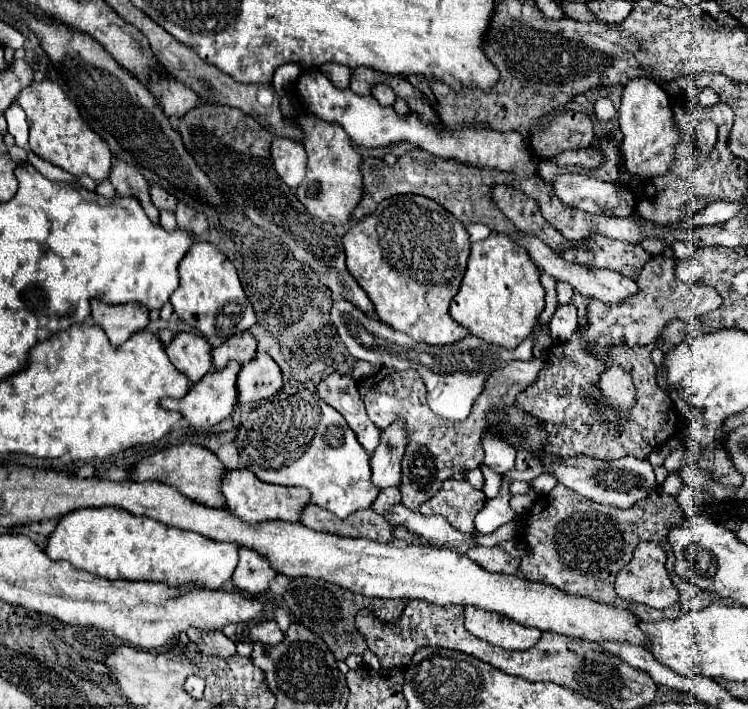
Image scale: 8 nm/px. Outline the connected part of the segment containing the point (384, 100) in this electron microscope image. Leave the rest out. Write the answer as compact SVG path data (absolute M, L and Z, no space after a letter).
M373 85L371 95L381 103L381 105L393 105L395 103L395 93L389 85Z

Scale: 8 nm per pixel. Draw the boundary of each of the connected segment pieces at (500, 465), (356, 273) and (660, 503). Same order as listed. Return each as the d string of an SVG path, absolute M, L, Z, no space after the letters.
M483 433L485 445L485 465L489 465L495 473L507 473L515 469L515 449L497 437L495 433Z
M423 195L389 197L379 203L369 217L357 221L345 233L343 247L347 255L349 273L367 293L377 317L383 323L407 333L413 341L427 345L449 345L469 335L469 331L465 331L465 327L455 323L449 315L449 303L457 295L461 279L465 275L471 241L465 225L439 203Z
M563 485L553 487L553 503L543 497L527 511L527 549L529 555L521 559L519 571L525 579L545 583L565 591L567 595L579 595L593 599L597 603L615 605L631 611L641 621L661 621L661 619L677 619L681 615L681 605L693 595L701 593L701 589L693 583L683 583L673 573L673 551L667 553L667 571L673 585L679 589L679 601L663 611L649 609L645 605L633 605L623 601L615 591L613 583L617 573L631 561L633 551L643 541L657 541L663 549L667 543L667 531L673 525L683 523L683 513L675 501L675 497L667 495L663 489L651 491L641 503L629 509L617 509L609 505L593 503L575 491L569 491Z

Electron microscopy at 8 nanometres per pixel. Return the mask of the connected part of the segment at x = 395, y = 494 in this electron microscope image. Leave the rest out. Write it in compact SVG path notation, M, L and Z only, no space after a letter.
M389 487L389 489L381 491L377 501L373 503L373 509L383 515L383 509L389 505L395 505L395 503L401 503L401 491L399 491L399 487Z

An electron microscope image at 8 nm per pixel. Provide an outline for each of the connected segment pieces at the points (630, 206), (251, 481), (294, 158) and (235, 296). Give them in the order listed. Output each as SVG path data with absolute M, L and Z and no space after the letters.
M565 173L553 179L551 187L561 203L593 215L603 213L609 217L629 217L637 205L637 197L631 189L587 175Z
M239 469L239 471L229 471L223 479L223 495L227 499L227 509L243 519L245 523L261 523L261 521L289 521L297 523L301 519L303 507L309 505L309 491L301 487L281 487L281 485L269 485L257 479L251 471Z
M275 137L271 143L271 159L277 175L289 187L297 187L305 179L307 153L301 141Z
M195 241L185 253L185 259L181 261L179 277L179 287L169 299L173 311L181 321L197 329L205 339L229 339L257 323L257 315L249 299L245 297L233 263L213 243Z

